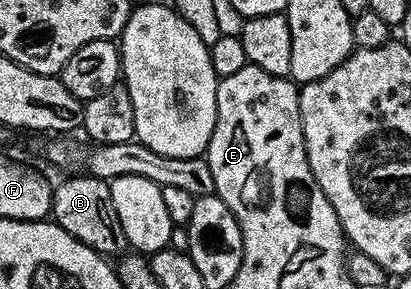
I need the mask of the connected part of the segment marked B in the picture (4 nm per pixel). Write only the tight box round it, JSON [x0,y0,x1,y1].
[51,175,127,255]

